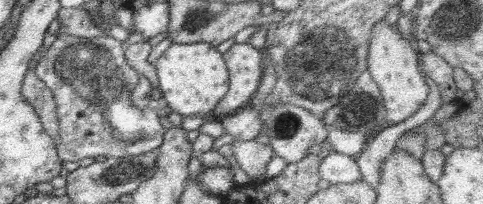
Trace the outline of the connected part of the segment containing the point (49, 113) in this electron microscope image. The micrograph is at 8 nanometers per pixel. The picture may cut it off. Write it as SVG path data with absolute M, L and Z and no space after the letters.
M28 70L25 74L21 94L37 113L43 130L51 136L54 144L59 146L61 139L59 139L60 125L56 116L56 102L47 85L35 76L34 70Z

